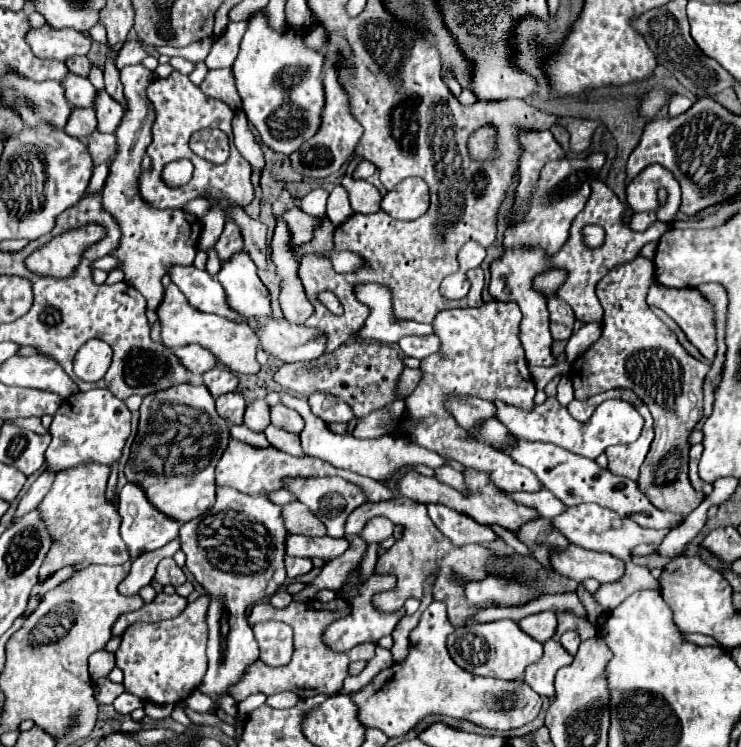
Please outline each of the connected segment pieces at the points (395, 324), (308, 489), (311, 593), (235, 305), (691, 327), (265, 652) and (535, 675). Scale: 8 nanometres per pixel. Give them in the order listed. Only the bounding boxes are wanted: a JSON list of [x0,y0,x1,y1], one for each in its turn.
[[354,284,432,344],[284,476,364,538],[294,534,366,602],[218,250,270,318],[646,280,716,360],[254,622,292,666],[526,640,572,696]]

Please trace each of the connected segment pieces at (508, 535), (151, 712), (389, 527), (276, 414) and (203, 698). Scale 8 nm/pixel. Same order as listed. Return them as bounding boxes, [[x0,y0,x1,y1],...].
[[489,524,532,557],[144,702,170,720],[358,518,394,544],[270,404,304,434],[186,689,217,715]]

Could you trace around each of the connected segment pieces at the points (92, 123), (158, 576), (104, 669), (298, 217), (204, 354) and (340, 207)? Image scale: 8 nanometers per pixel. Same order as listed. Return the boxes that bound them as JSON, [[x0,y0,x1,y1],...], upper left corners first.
[[64,108,96,140],[154,558,186,586],[88,650,116,680],[282,207,319,247],[174,344,216,374],[328,186,352,226]]

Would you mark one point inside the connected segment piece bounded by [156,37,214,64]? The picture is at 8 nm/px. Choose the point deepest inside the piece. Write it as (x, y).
(195, 52)

